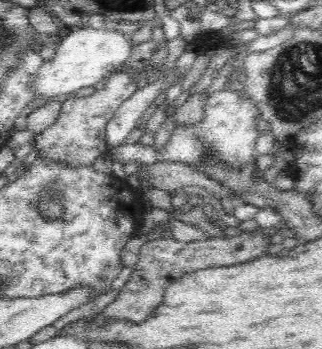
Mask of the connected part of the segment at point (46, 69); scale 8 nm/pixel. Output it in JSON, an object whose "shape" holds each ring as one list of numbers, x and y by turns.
{"shape":[[78,27,59,40,55,55,50,61,43,61,32,81,32,90,38,97,51,99,74,93,88,93,103,85,107,77,116,70,126,69,124,63,130,59,131,37,123,30]]}

